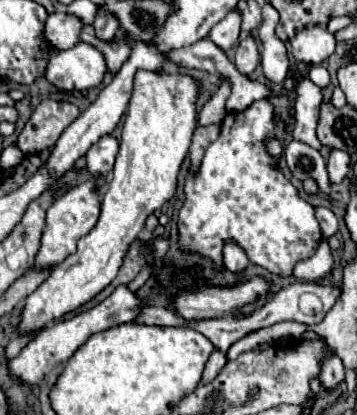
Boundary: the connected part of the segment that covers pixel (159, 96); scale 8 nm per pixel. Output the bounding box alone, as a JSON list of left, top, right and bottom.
[16,70,196,334]

